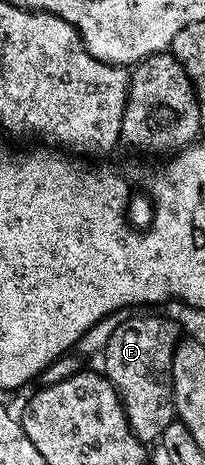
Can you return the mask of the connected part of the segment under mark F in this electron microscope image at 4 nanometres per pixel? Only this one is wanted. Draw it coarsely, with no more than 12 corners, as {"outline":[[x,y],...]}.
{"outline":[[124,318],[101,354],[144,445],[176,422],[171,362],[180,332]]}

